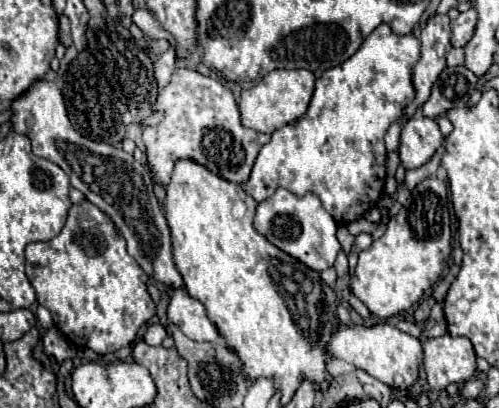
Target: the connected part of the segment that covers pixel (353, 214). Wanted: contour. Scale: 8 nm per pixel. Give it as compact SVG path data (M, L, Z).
M389 24L377 26L361 44L361 48L347 58L343 64L325 70L315 80L315 92L309 102L307 112L291 124L275 130L271 134L271 142L267 142L251 170L247 184L243 184L245 192L253 196L257 202L267 200L279 186L287 188L297 196L305 196L313 192L323 202L325 210L335 218L337 224L349 224L359 220L363 214L375 208L385 186L385 166L387 152L383 136L387 128L405 112L405 106L415 98L411 70L421 58L421 42L413 34L397 36L393 34Z

